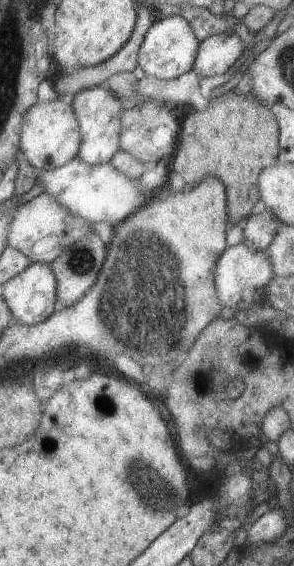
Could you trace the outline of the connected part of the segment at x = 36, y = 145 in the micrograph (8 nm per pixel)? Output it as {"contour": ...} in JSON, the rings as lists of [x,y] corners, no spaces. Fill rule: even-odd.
{"contour":[[[58,99],[51,102],[36,101],[24,111],[19,128],[18,152],[36,171],[61,167],[72,160],[79,149],[79,140],[79,127],[71,105]]]}

